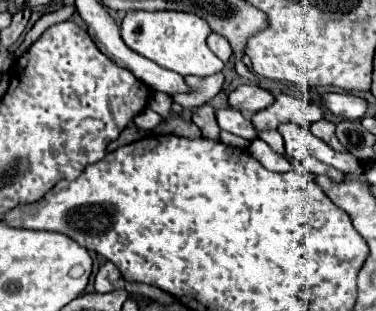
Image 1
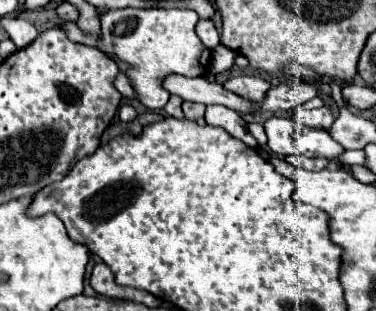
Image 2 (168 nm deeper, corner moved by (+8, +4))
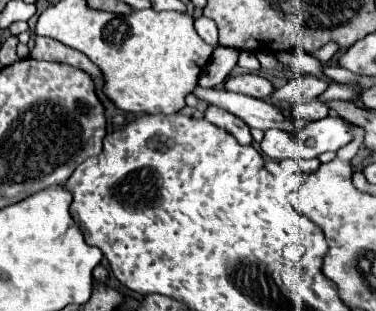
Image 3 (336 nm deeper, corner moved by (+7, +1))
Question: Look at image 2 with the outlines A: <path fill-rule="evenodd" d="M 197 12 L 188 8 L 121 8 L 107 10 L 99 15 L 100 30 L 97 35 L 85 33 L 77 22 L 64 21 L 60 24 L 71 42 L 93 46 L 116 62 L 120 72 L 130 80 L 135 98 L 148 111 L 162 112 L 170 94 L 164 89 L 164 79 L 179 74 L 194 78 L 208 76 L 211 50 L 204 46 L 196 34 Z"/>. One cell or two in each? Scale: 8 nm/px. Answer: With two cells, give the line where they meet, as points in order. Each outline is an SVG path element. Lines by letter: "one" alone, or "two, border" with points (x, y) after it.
A: one

